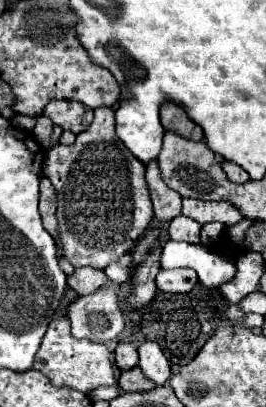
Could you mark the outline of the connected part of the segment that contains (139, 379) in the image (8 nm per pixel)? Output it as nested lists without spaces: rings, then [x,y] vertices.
[[[133,367],[119,375],[119,387],[123,391],[149,391],[155,387],[155,383],[147,379],[139,367]]]

